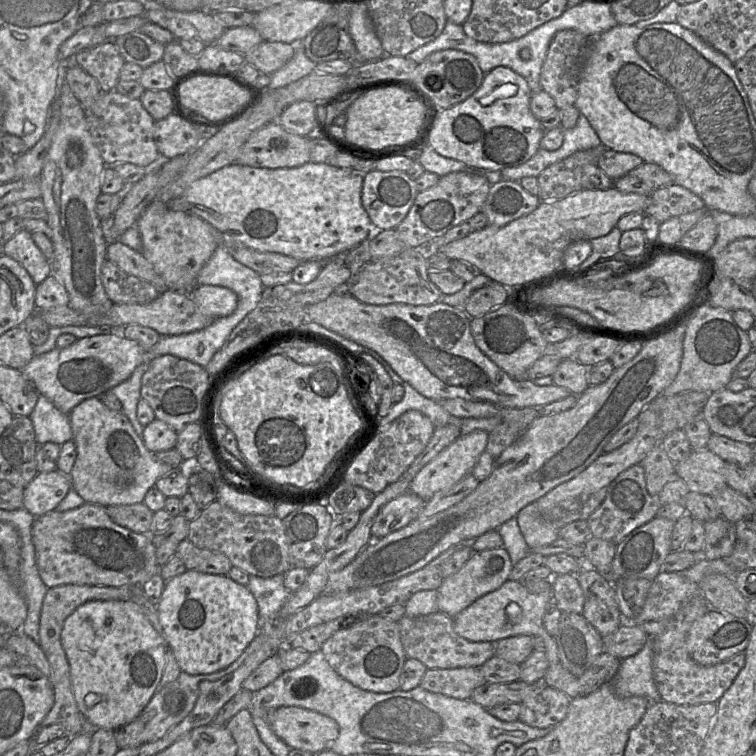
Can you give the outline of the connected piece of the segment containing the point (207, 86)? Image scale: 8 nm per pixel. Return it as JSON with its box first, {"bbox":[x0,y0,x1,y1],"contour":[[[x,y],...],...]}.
{"bbox":[176,75,249,119],"contour":[[[195,75],[178,85],[176,97],[202,116],[218,119],[245,103],[249,92],[227,78]]]}

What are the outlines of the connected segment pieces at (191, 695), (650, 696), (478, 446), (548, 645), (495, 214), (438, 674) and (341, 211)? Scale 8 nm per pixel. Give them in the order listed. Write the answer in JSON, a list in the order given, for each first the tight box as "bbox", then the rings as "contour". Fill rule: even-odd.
[{"bbox":[114,660,238,749],"contour":[[[238,660],[228,667],[210,674],[190,675],[181,671],[173,682],[158,686],[144,710],[132,722],[114,730],[119,749],[137,747],[160,739],[173,726],[180,723],[193,709],[199,696],[201,681],[216,681],[238,668]]]},{"bbox":[610,636,660,702],"contour":[[[648,636],[644,647],[639,652],[621,660],[619,670],[610,682],[618,696],[640,696],[650,702],[660,700],[652,667],[656,638]]]},{"bbox":[409,430,488,501],"contour":[[[475,430],[469,434],[460,435],[418,472],[409,486],[409,491],[424,501],[428,501],[438,491],[452,487],[472,472],[480,455],[486,451],[487,440],[488,433],[483,430]]]},{"bbox":[453,580,561,665],"contour":[[[506,580],[498,589],[478,598],[470,606],[453,618],[455,632],[473,642],[495,642],[500,639],[528,635],[540,637],[550,665],[561,664],[554,637],[548,634],[543,625],[543,616],[552,593],[534,594],[528,591],[521,580]]]},{"bbox":[482,181,540,226],"contour":[[[500,181],[490,186],[482,212],[489,225],[505,226],[533,212],[540,202],[538,196],[528,193],[519,182]]]},{"bbox":[420,667,486,699],"contour":[[[479,667],[427,669],[420,686],[430,692],[456,699],[469,699],[473,691],[486,683]]]},{"bbox":[185,162,372,261],"contour":[[[236,162],[192,182],[185,189],[189,212],[242,244],[300,261],[329,260],[366,240],[372,222],[362,206],[364,175],[328,163],[263,168]]]}]

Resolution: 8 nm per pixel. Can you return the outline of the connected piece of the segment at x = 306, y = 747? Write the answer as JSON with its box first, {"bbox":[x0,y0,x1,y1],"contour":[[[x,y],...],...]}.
{"bbox":[267,706,339,755],"contour":[[[282,706],[269,710],[267,722],[290,749],[308,751],[314,755],[329,749],[339,735],[339,726],[335,720],[298,706]]]}

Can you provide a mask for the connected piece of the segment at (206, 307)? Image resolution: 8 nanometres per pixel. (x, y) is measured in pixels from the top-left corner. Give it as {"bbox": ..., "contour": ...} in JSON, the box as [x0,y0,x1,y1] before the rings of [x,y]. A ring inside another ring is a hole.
{"bbox":[188,285,238,317],"contour":[[[198,285],[188,294],[191,295],[199,311],[209,317],[229,316],[238,305],[237,294],[222,286]]]}

